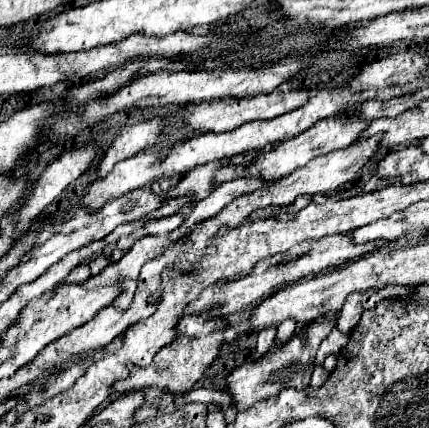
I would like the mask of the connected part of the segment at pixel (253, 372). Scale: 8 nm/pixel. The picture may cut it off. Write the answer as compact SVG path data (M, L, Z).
M335 317L333 319L319 319L317 323L307 327L307 345L305 347L301 345L299 337L293 337L289 343L285 343L283 347L275 347L259 361L247 361L241 367L233 369L233 373L227 377L227 387L233 395L233 401L239 407L239 411L251 407L257 401L277 395L279 389L283 389L283 387L307 387L309 377L313 373L313 359L319 349L319 343L321 343L321 339L325 339L329 335L333 325L335 325Z

